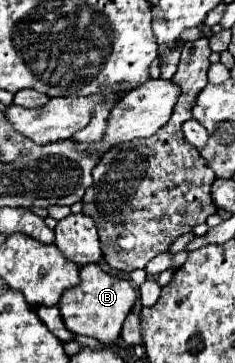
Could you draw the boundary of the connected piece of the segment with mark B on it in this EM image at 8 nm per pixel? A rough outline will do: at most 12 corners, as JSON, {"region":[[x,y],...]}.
{"region":[[98,264],[58,308],[70,332],[120,338],[136,292]]}

